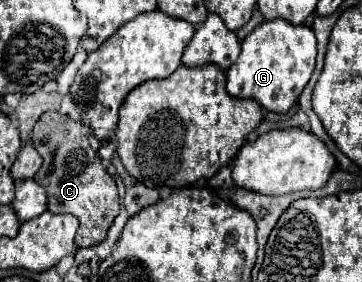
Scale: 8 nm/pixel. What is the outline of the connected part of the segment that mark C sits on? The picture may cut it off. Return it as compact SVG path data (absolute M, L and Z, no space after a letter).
M56 111L46 113L32 131L32 143L44 159L44 165L36 173L36 181L48 189L48 209L52 213L70 213L80 219L80 229L76 233L78 247L92 247L104 241L120 211L116 183L100 165L98 149L86 131L88 129L80 121Z

